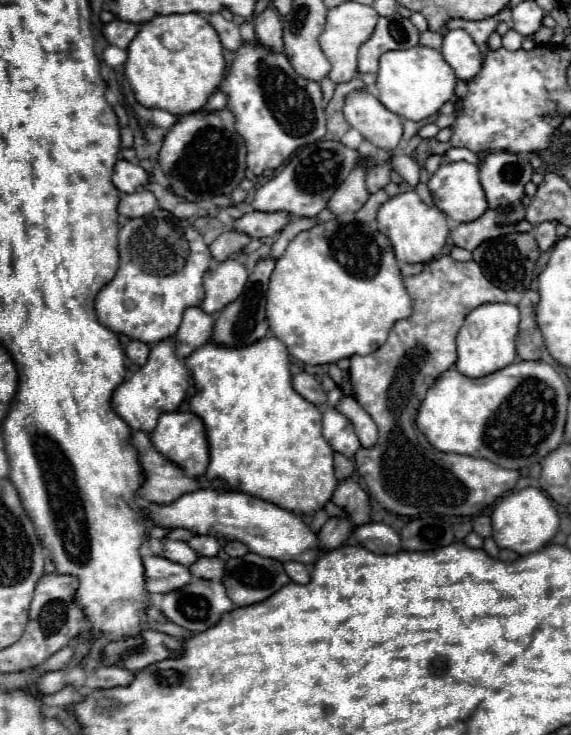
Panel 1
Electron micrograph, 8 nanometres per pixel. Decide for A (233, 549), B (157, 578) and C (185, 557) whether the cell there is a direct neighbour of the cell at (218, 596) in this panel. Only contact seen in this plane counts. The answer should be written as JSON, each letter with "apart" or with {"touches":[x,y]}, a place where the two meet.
{"A":"apart","B":{"touches":[177,588]},"C":"apart"}

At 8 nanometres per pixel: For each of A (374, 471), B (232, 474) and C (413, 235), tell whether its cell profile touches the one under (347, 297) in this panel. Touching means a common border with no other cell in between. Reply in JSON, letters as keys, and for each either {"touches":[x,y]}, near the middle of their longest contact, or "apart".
{"A":{"touches":[394,324]},"B":{"touches":[283,344]},"C":{"touches":[389,240]}}

